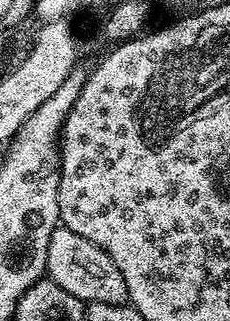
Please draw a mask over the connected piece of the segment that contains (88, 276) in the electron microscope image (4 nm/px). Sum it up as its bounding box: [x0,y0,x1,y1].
[46,228,127,305]

